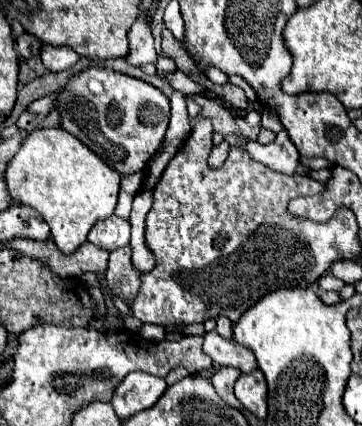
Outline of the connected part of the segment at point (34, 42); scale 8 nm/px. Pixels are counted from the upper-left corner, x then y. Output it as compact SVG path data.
M23 34L17 38L17 50L23 60L29 60L31 56L39 56L39 46L41 46L41 42L37 38L33 38L31 34Z

